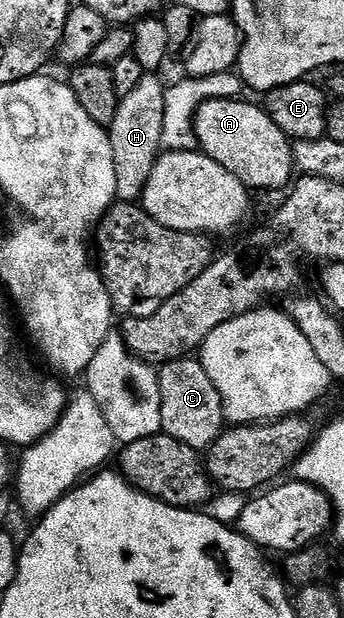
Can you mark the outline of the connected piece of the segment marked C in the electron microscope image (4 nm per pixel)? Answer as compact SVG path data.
M186 356L170 360L158 369L158 376L162 433L197 451L206 451L221 436L227 421L222 396L203 369L200 359Z

